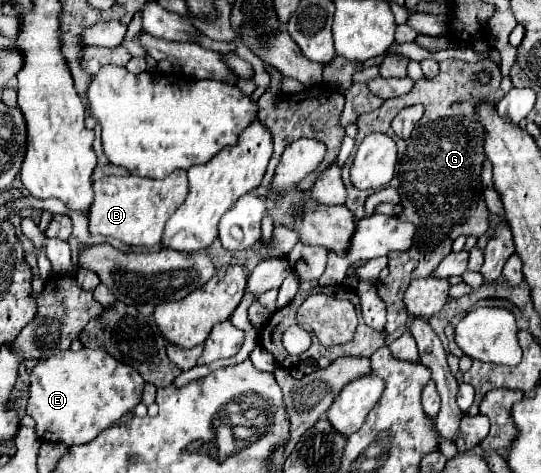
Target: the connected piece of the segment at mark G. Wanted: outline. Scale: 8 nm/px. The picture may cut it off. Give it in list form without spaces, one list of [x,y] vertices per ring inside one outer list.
[[[483,61],[481,67],[477,67],[477,71],[487,71],[491,75],[491,83],[489,85],[469,83],[469,77],[455,77],[455,79],[435,81],[435,83],[417,81],[409,93],[383,101],[379,109],[363,115],[357,121],[359,137],[355,139],[355,143],[359,145],[363,137],[375,131],[393,135],[391,119],[399,113],[399,109],[417,103],[425,107],[425,113],[419,119],[417,129],[409,139],[401,141],[399,137],[393,135],[399,157],[397,157],[395,177],[387,185],[397,189],[401,195],[403,211],[397,215],[397,219],[413,223],[417,239],[413,239],[411,249],[389,253],[389,275],[377,283],[379,297],[387,305],[387,325],[385,325],[387,333],[405,327],[409,321],[403,303],[403,293],[411,283],[411,279],[433,273],[435,267],[443,261],[443,257],[449,255],[451,243],[457,235],[481,237],[487,235],[491,227],[489,209],[485,205],[483,187],[481,187],[481,169],[483,169],[483,161],[487,159],[483,151],[485,131],[477,119],[475,109],[479,107],[479,103],[481,105],[489,103],[491,107],[495,107],[505,93],[499,87],[501,71],[495,61]]]

